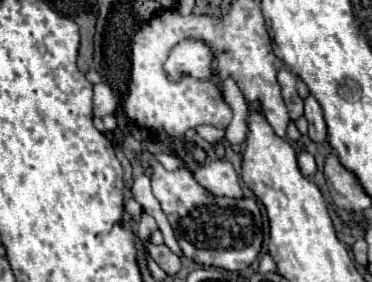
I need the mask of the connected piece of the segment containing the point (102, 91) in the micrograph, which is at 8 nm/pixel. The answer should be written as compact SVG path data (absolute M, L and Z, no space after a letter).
M103 82L93 86L93 112L97 118L105 116L105 114L113 114L117 108L117 98L111 92L111 88Z

